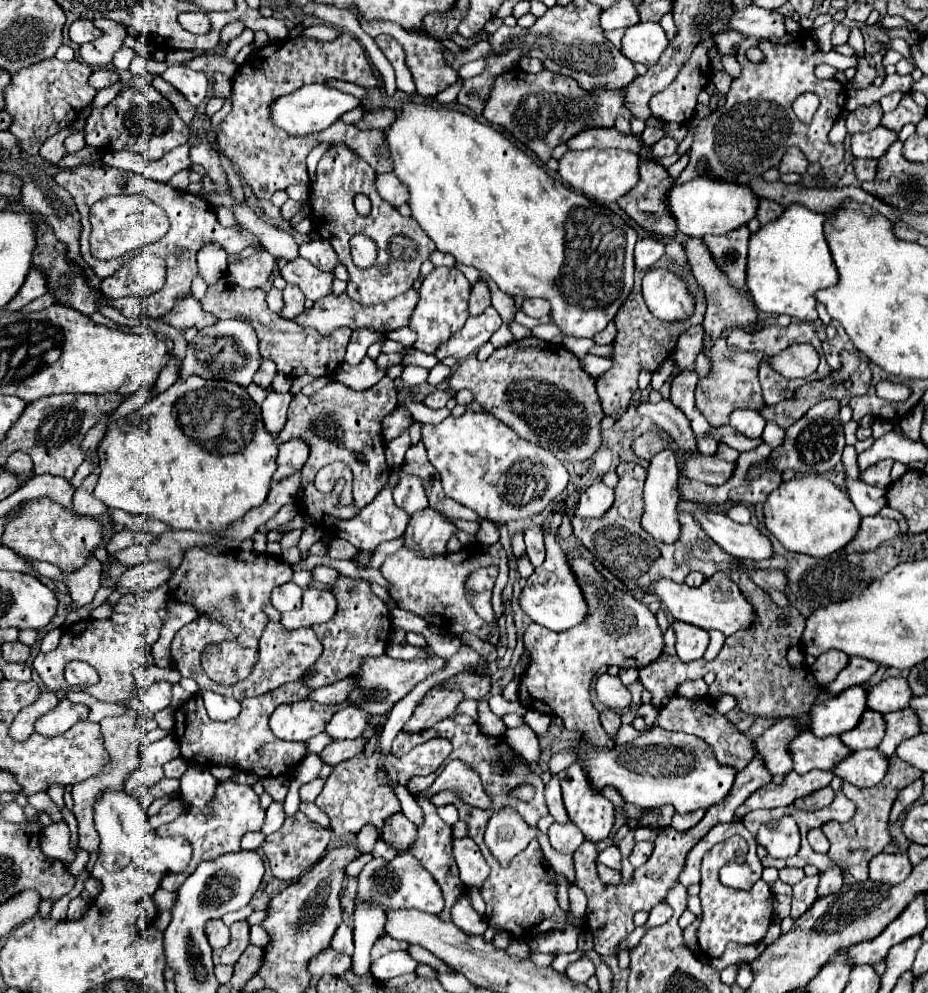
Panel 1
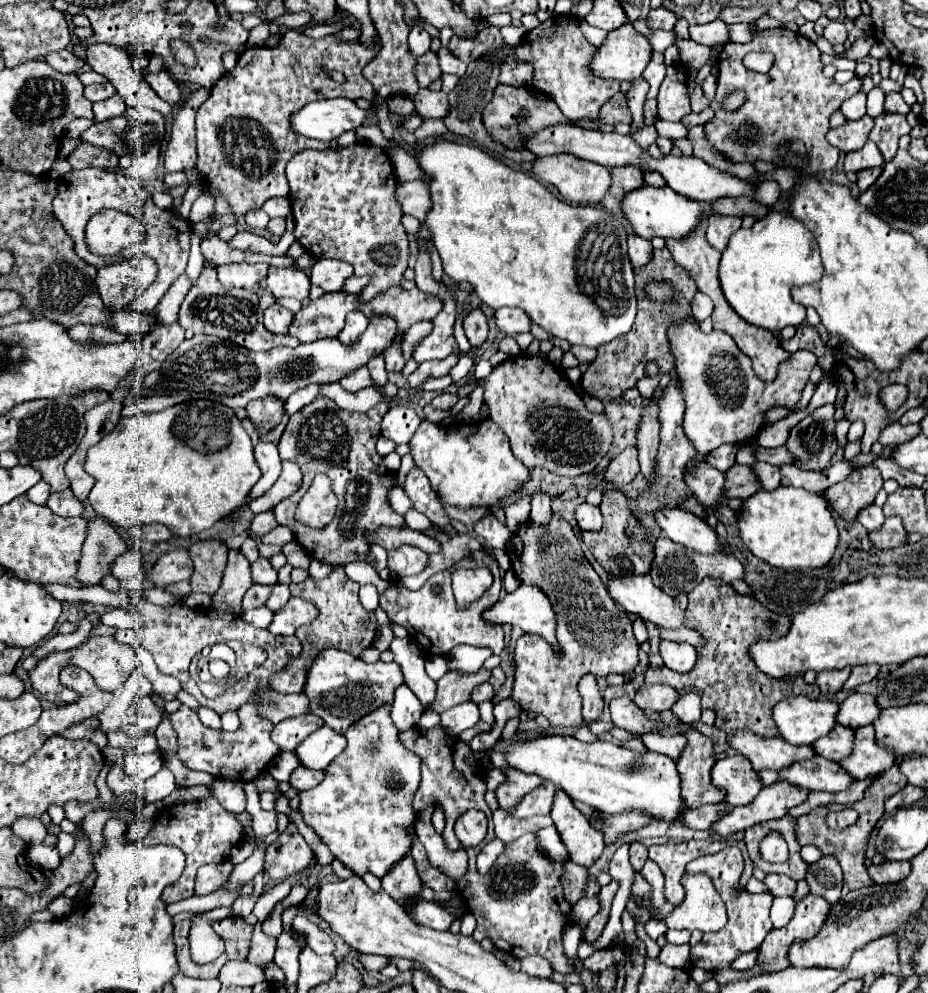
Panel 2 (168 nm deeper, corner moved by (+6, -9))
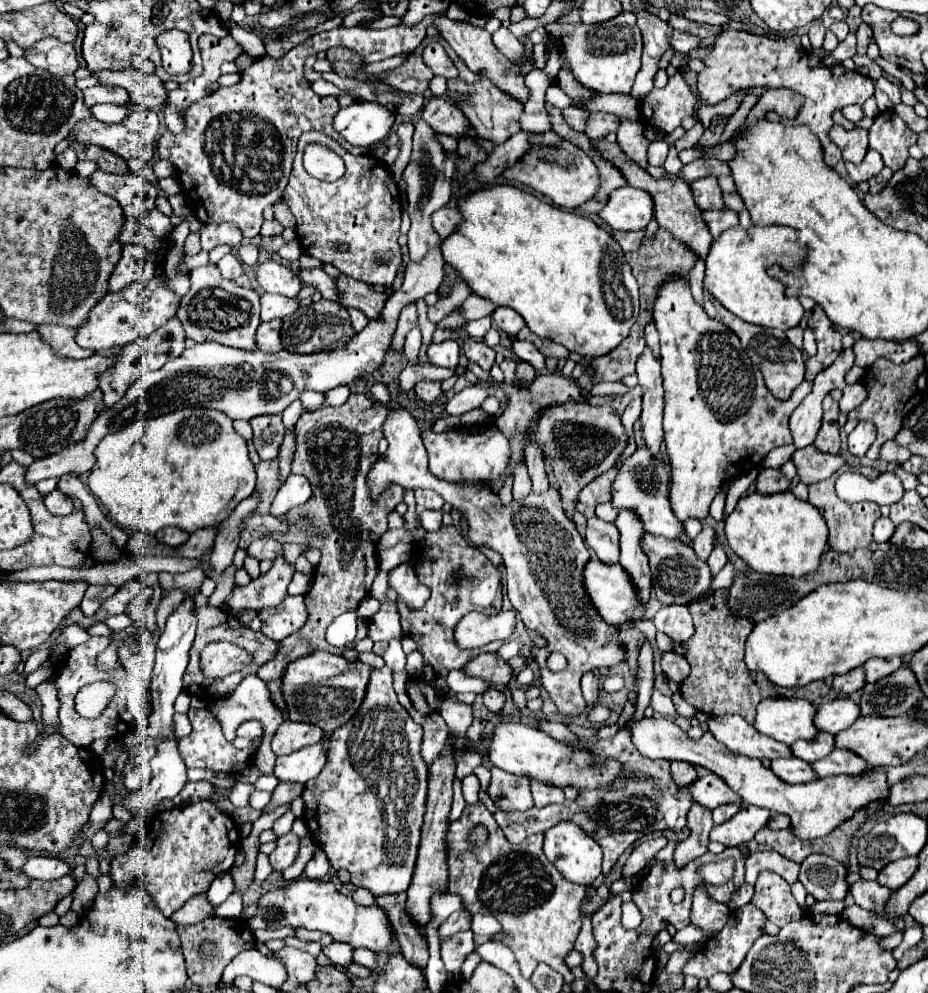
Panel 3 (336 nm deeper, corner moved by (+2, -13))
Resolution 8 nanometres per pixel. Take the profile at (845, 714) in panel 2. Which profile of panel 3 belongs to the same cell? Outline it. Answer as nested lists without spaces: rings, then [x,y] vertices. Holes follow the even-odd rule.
[[[836,698],[832,702],[824,702],[816,712],[816,726],[822,732],[838,734],[850,728],[860,718],[860,706],[850,698]]]

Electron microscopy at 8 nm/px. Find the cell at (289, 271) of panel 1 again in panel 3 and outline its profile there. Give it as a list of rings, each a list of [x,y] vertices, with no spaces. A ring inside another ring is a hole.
[[[274,260],[262,262],[256,276],[258,276],[262,290],[270,294],[282,294],[282,296],[296,298],[302,290],[302,282],[296,278],[296,274],[288,266],[274,262]]]

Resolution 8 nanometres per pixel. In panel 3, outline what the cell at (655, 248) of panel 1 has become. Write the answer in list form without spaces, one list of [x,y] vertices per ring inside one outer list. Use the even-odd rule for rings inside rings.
[[[614,232],[614,238],[620,242],[624,252],[634,252],[640,248],[644,232]]]

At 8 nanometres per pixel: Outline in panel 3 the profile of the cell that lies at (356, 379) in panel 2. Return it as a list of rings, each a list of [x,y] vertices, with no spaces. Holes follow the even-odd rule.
[[[340,386],[336,390],[330,390],[326,392],[326,406],[338,406],[338,404],[344,404],[350,396],[350,388],[348,386]]]

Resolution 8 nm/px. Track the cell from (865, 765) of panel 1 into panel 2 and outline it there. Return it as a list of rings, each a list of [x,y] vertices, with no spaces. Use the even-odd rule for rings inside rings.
[[[820,756],[794,762],[794,766],[788,766],[778,774],[780,774],[780,780],[786,780],[788,784],[796,784],[810,792],[812,790],[840,792],[840,790],[846,790],[854,780],[836,762]]]

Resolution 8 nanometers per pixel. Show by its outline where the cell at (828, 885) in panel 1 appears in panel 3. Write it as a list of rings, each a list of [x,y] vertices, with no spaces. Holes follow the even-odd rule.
[[[810,854],[802,862],[800,882],[816,900],[844,900],[848,894],[846,868],[824,854]]]

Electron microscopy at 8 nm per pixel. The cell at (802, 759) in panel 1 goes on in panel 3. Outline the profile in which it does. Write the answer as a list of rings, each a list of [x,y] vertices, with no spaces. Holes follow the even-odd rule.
[[[728,714],[720,718],[710,718],[708,728],[716,740],[726,744],[726,748],[734,754],[742,754],[748,758],[790,758],[792,750],[784,746],[784,742],[776,742],[760,732],[752,724],[748,724],[738,714]]]

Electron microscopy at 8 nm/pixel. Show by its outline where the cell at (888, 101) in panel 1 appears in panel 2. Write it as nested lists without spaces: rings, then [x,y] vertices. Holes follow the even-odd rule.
[[[890,92],[886,94],[886,104],[884,104],[884,112],[896,112],[896,114],[908,114],[910,106],[902,100],[900,92]]]

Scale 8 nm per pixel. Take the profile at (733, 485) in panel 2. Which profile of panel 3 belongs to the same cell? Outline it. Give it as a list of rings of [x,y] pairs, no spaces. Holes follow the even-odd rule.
[[[760,470],[756,478],[756,492],[758,494],[776,494],[790,488],[790,482],[782,478],[780,470]]]

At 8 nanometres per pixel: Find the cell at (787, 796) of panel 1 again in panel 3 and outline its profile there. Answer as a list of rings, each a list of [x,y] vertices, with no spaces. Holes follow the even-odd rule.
[[[744,806],[736,816],[732,816],[728,822],[714,826],[710,832],[710,840],[720,842],[724,846],[738,846],[744,844],[748,840],[752,840],[752,836],[764,828],[772,818],[770,810],[758,808],[758,806]]]

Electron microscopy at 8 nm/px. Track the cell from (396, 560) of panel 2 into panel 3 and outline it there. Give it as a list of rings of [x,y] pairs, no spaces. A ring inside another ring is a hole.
[[[400,564],[390,572],[390,586],[398,592],[398,600],[408,602],[412,610],[418,610],[430,598],[430,590],[418,582],[416,570],[410,564]]]

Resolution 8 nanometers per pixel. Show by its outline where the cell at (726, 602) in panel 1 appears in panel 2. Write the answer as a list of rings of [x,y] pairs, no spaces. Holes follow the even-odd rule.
[[[648,574],[642,576],[606,576],[606,590],[610,598],[626,610],[626,614],[634,614],[644,622],[654,622],[662,628],[678,628],[684,626],[686,612],[676,606],[676,602],[664,594],[660,588],[652,584]]]

